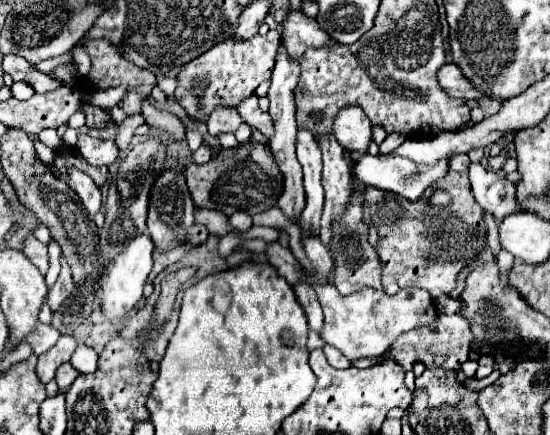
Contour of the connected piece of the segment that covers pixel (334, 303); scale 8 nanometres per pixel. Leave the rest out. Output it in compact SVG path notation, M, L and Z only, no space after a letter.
M305 276L305 282L311 284L317 292L317 298L323 306L325 324L319 332L319 336L341 350L351 362L359 358L377 358L383 356L389 346L405 332L425 326L437 318L437 308L425 290L401 290L395 296L385 294L383 290L359 290L351 296L341 296L333 284L319 286L311 280L311 276Z

